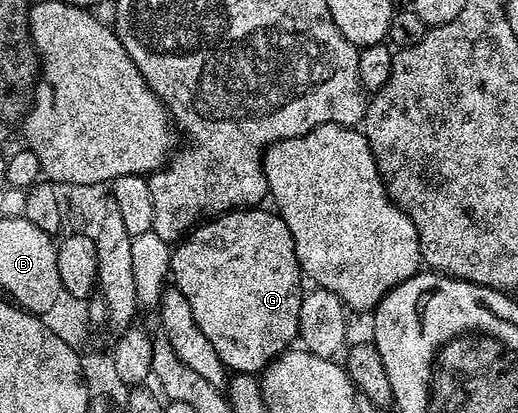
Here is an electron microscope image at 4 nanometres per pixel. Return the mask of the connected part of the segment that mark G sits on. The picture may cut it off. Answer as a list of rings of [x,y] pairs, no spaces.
[[[263,206],[240,208],[234,212],[225,212],[221,216],[216,216],[214,220],[200,224],[190,235],[178,241],[170,253],[169,276],[173,281],[174,287],[179,288],[181,294],[185,294],[185,298],[189,302],[189,310],[193,310],[193,318],[201,330],[201,334],[205,334],[205,338],[209,338],[209,342],[213,346],[213,350],[217,350],[217,354],[221,358],[224,368],[230,370],[232,373],[262,373],[263,369],[279,353],[287,351],[289,346],[296,343],[299,334],[299,307],[303,301],[303,296],[301,295],[301,291],[299,292],[301,269],[299,259],[295,253],[295,240],[291,237],[289,226],[283,221],[283,217],[279,215],[278,211],[270,210],[271,212],[266,212],[265,209],[266,207]]]

